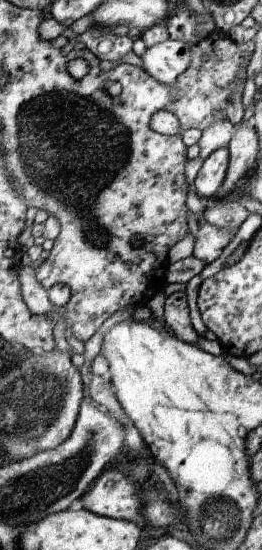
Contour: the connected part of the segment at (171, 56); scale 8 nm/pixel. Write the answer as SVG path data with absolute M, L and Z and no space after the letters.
M169 39L164 43L147 48L140 57L143 69L153 79L172 87L177 79L190 67L192 55L190 46L183 40Z

